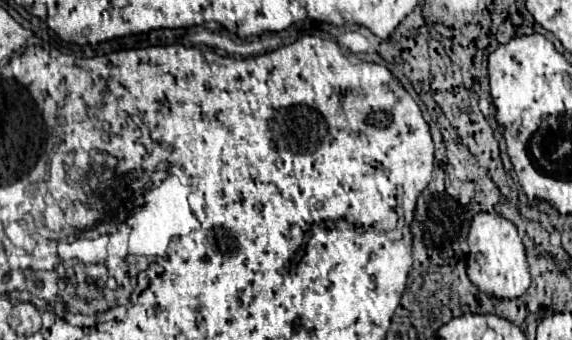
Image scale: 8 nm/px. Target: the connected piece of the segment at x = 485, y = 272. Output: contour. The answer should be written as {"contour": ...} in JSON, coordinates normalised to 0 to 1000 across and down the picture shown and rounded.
{"contour":[[[837,624],[827,635],[816,718],[816,812],[841,859],[865,876],[907,876],[925,847],[925,776],[918,724],[897,653],[872,629]]]}

